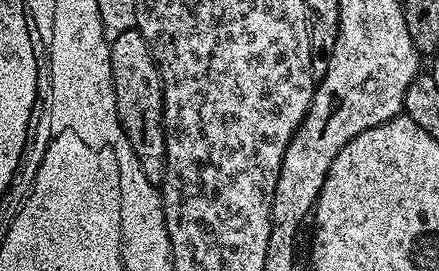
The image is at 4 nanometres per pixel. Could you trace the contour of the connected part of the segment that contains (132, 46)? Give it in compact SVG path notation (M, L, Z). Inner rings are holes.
M131 32L121 34L111 39L110 63L113 70L114 95L116 96L117 115L120 116L121 126L128 142L132 146L132 152L144 171L148 182L159 187L163 182L163 176L168 167L166 165L166 133L163 124L163 90L162 77L159 76L159 68L151 55L150 46L144 40L142 34Z

